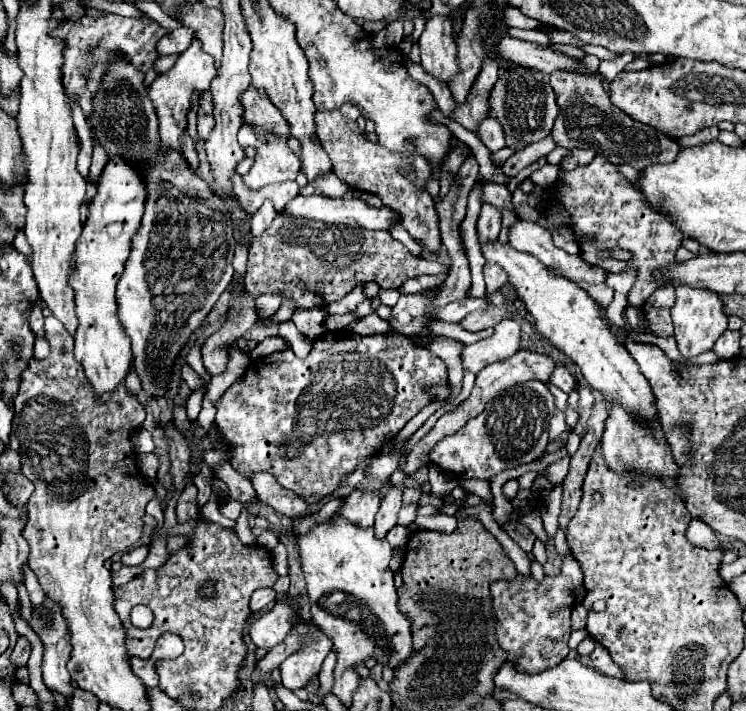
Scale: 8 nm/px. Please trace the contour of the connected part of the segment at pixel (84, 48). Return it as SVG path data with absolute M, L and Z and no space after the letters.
M107 14L107 16L99 16L99 18L83 16L77 22L61 20L61 24L51 32L51 36L61 38L65 42L61 80L63 80L65 94L69 98L69 106L79 104L85 118L89 120L93 114L93 98L97 96L97 92L101 88L101 78L103 78L105 62L109 60L109 56L113 52L119 52L135 68L139 68L141 72L147 72L153 68L153 62L157 60L155 44L165 34L169 34L169 30L159 26L149 16L123 18L123 16Z

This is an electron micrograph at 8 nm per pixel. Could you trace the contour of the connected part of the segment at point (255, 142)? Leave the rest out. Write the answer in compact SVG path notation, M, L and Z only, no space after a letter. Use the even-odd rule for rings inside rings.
M243 124L239 128L237 140L243 148L253 146L257 150L253 168L243 176L243 182L249 188L257 190L273 182L285 182L297 178L299 158L287 146L287 138L273 134L257 136L251 124Z

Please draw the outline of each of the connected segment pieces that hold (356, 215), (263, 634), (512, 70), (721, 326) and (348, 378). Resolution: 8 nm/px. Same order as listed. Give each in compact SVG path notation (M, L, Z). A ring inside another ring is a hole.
M295 196L283 214L289 216L301 216L301 218L309 218L309 220L319 220L325 224L343 224L343 226L351 226L351 228L365 228L365 230L383 230L383 232L391 232L391 228L395 224L401 224L401 214L391 210L391 208L371 208L367 206L363 200L343 200L343 198L327 198L327 196Z
M277 602L273 610L269 610L267 614L263 614L259 620L255 620L249 628L249 636L253 640L255 646L259 648L273 648L279 642L283 642L283 638L287 636L287 632L291 630L289 618L299 614L299 608L295 608L291 602Z
M515 64L501 68L499 80L493 86L489 102L493 106L495 118L503 124L507 146L515 150L523 150L525 146L549 136L553 122L559 114L555 92L549 86L549 78L543 76L543 72L535 72L535 68Z
M675 284L675 306L671 308L671 318L675 326L675 340L683 356L697 356L709 352L717 338L727 330L727 316L723 316L723 304L715 292L692 288L687 284ZM711 340L711 348L709 348Z
M395 332L395 340L393 340L393 334L389 334L389 344L385 340L385 336L347 336L347 338L339 338L339 340L333 340L333 342L339 342L339 348L343 348L343 344L355 344L353 350L347 350L347 352L337 352L337 354L331 354L325 350L325 360L311 360L311 352L307 358L297 358L293 354L293 350L279 350L279 352L273 352L271 356L263 358L263 360L255 360L251 362L251 366L247 368L245 376L241 380L237 380L225 394L223 398L217 402L217 416L215 416L215 424L217 428L221 430L221 436L225 438L227 446L229 446L229 452L235 450L235 458L231 458L231 466L241 472L245 478L249 478L253 472L269 472L277 478L277 482L287 488L287 490L293 490L299 498L303 498L307 504L315 504L319 502L321 498L333 494L341 480L351 474L355 468L357 468L357 462L359 458L363 456L377 456L381 452L381 448L391 442L401 430L403 426L423 408L431 402L431 394L427 392L429 386L435 386L435 384L445 384L447 382L447 366L445 362L435 356L431 350L419 346L417 342L411 342L411 338L407 336L401 336L399 332Z

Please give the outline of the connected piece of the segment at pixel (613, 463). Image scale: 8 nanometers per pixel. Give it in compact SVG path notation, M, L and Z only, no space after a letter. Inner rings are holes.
M619 402L611 404L611 414L605 420L605 434L601 440L601 448L603 448L605 462L621 474L631 470L639 474L661 474L667 478L677 478L679 474L679 466L673 462L673 456L671 456L669 444L665 442L659 420L655 418L651 424L643 424L635 420L631 412L627 412Z

